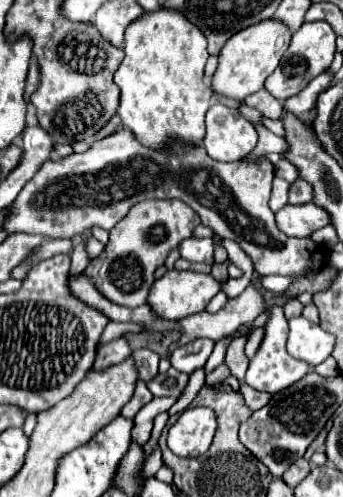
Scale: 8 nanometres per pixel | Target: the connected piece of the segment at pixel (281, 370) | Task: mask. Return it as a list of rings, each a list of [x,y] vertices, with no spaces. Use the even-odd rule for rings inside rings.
[[[274,306],[270,310],[270,318],[264,324],[264,340],[258,348],[258,352],[254,354],[254,358],[250,360],[248,372],[246,372],[246,384],[250,384],[256,390],[264,390],[270,394],[276,394],[288,386],[292,386],[294,382],[298,382],[302,376],[306,376],[306,372],[310,370],[308,364],[292,358],[286,352],[286,338],[288,338],[288,320],[284,318],[284,312],[280,306]]]

